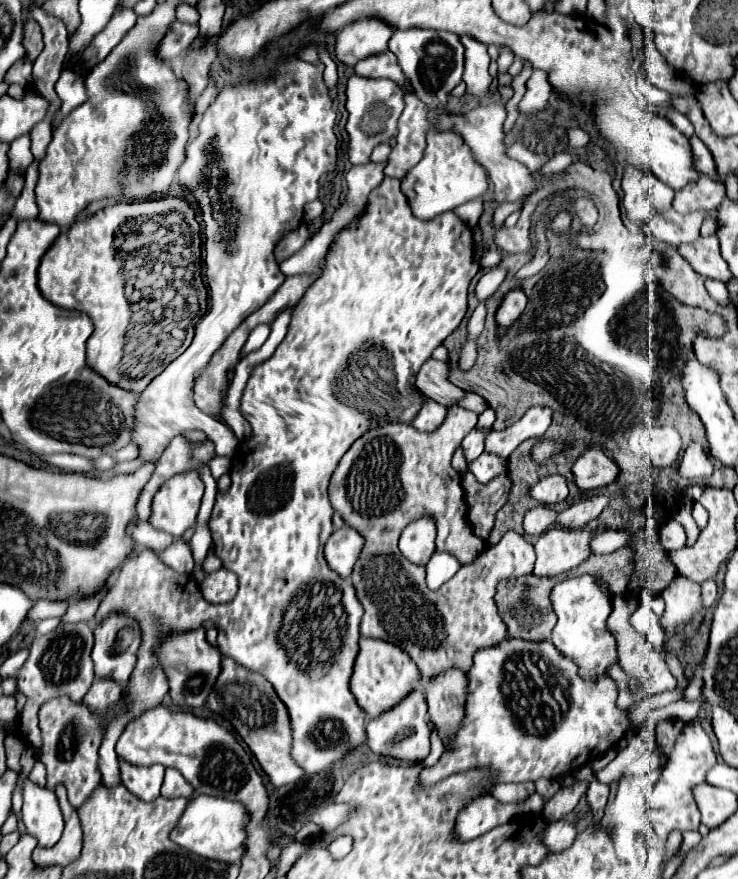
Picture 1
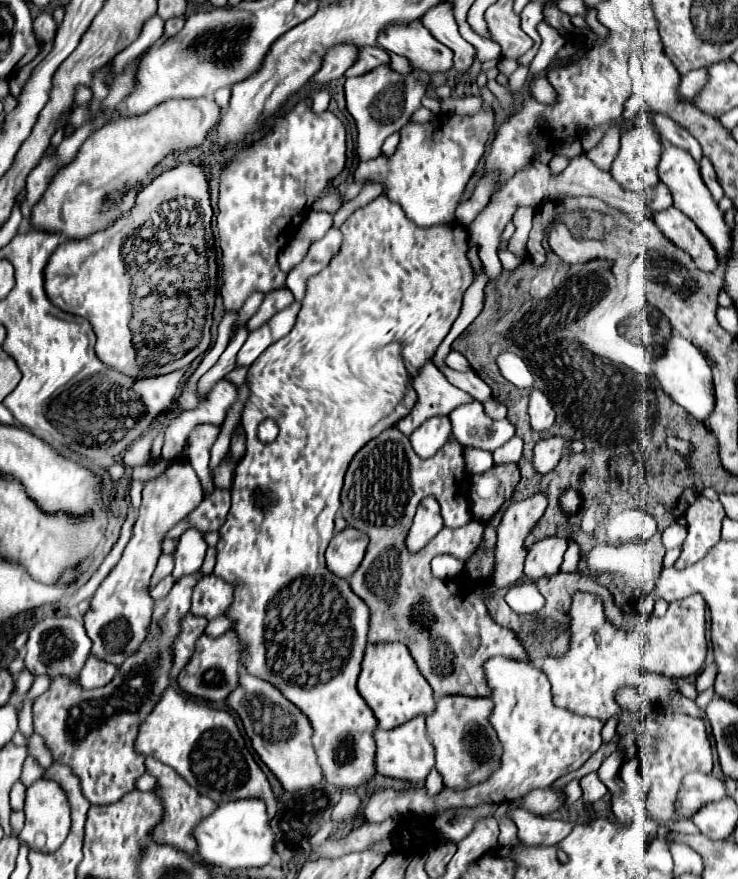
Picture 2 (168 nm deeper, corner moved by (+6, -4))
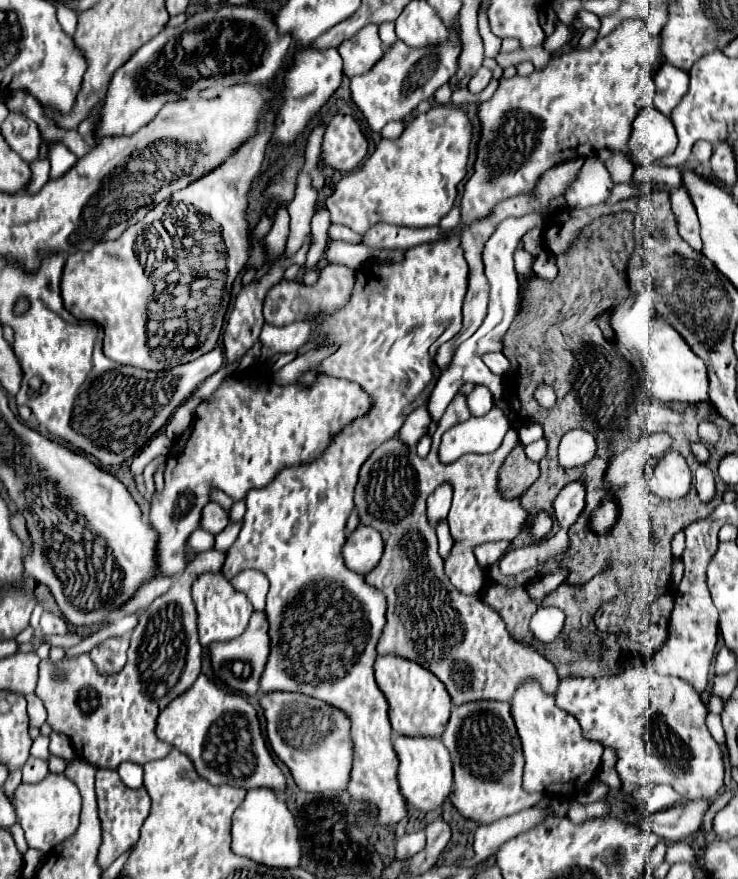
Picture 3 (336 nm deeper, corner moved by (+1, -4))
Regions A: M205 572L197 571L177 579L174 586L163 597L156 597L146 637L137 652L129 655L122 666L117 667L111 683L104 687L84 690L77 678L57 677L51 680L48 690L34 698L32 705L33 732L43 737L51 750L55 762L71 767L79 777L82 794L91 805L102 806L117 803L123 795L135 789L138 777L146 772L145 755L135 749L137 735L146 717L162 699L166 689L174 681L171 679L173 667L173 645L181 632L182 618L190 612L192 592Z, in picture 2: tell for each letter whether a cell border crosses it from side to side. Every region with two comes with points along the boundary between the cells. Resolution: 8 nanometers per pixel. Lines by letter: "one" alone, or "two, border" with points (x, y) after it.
A: one

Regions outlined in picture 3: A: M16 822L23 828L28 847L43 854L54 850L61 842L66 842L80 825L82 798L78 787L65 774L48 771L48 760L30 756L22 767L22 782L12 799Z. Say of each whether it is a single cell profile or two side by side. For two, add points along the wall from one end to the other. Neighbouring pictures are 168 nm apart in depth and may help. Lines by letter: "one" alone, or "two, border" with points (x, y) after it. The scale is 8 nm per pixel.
A: two, border (49, 773), (37, 782), (21, 782)

